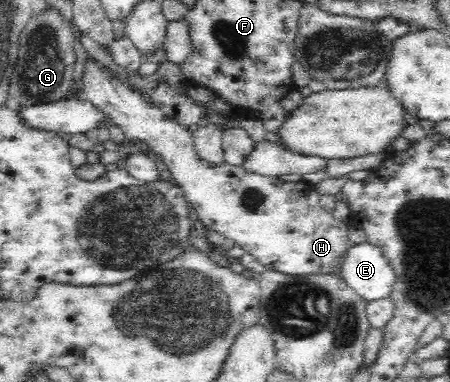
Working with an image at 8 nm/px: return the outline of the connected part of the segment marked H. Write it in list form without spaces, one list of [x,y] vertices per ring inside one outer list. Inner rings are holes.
[[[86,63],[81,83],[84,88],[83,98],[100,108],[100,111],[110,118],[111,123],[121,127],[125,137],[141,141],[143,150],[168,166],[174,183],[181,188],[195,217],[200,218],[204,227],[234,240],[236,246],[247,251],[266,270],[279,271],[286,275],[332,274],[344,253],[353,246],[348,238],[348,230],[352,224],[338,220],[322,209],[319,202],[321,195],[314,191],[313,184],[303,179],[284,182],[277,177],[250,174],[239,165],[214,165],[202,159],[196,151],[191,127],[180,125],[169,118],[158,106],[152,105],[152,101],[148,103],[148,99],[140,92],[124,87],[116,76],[104,74],[101,65]]]

